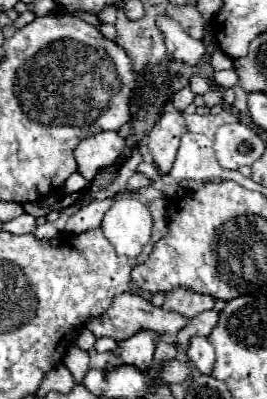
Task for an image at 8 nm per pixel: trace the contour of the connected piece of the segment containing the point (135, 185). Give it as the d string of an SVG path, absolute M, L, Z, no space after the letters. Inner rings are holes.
M135 172L135 174L129 178L125 192L129 192L129 194L135 194L135 192L139 192L141 188L149 188L149 186L151 186L151 180L149 180L149 178L145 178L143 174Z

